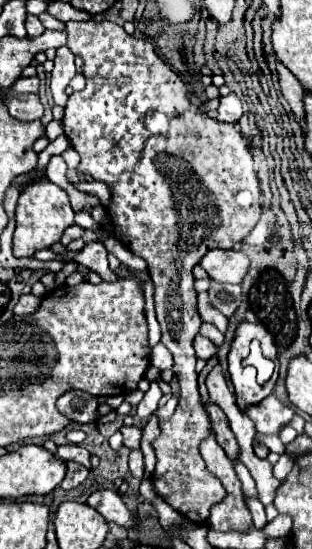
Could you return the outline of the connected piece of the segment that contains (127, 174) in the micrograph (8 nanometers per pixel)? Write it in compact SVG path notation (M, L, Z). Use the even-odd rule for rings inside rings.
M88 21L88 23L66 23L66 33L68 33L68 47L72 49L74 55L82 57L84 61L84 75L86 75L86 87L82 91L76 91L68 97L68 103L66 103L66 109L64 109L64 119L62 119L62 127L64 127L64 135L68 137L70 145L80 153L80 165L78 165L78 173L80 175L92 175L96 181L102 181L108 185L110 189L110 203L106 207L106 213L108 213L108 219L112 223L112 235L126 247L130 249L136 257L142 257L146 263L148 263L148 273L150 273L150 279L154 283L154 303L156 303L156 317L158 317L158 323L162 327L162 343L172 351L174 355L174 373L180 381L180 399L178 399L178 407L174 411L174 415L166 421L160 421L160 437L152 443L154 451L156 451L156 469L154 469L154 475L152 475L152 483L154 483L154 489L156 493L172 507L176 509L180 515L184 515L186 519L194 521L194 523L200 523L204 525L204 519L208 519L208 509L212 503L218 503L222 497L224 497L224 487L222 483L212 477L208 471L206 471L206 465L200 457L200 451L198 451L198 445L206 439L206 435L210 433L210 419L208 419L208 413L206 409L202 407L200 403L200 395L198 395L198 375L196 375L196 355L194 355L194 337L198 335L198 329L200 329L200 315L196 311L196 291L192 287L192 267L214 247L220 247L220 249L232 249L234 243L242 241L252 229L254 225L258 223L260 219L260 187L258 187L258 177L256 177L256 171L254 171L254 161L252 161L252 155L248 151L248 143L244 139L244 135L240 131L234 129L232 123L222 123L222 121L216 121L216 119L210 119L206 113L200 111L200 107L192 105L190 99L188 99L188 91L186 91L186 85L184 81L180 79L178 73L174 73L170 69L168 63L164 63L156 51L154 51L154 45L146 39L136 39L134 35L128 35L122 27L110 23L110 21Z

